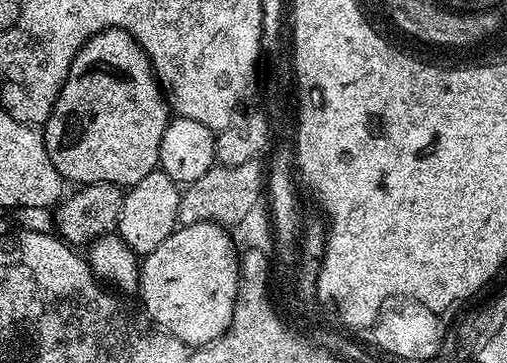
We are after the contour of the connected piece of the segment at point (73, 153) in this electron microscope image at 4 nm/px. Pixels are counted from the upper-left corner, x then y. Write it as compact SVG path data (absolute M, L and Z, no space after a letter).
M108 28L92 36L74 54L67 78L55 98L55 106L43 125L45 149L61 179L70 185L115 184L128 190L139 178L147 178L147 174L158 171L159 146L170 119L169 101L153 73L149 56L127 30Z

